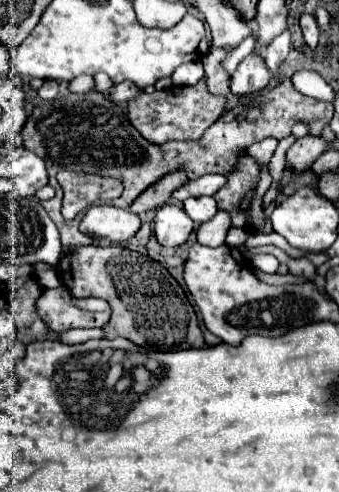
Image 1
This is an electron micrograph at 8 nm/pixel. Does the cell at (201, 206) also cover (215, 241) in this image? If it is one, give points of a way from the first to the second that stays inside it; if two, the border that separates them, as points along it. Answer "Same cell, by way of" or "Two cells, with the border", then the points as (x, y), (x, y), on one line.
Two cells, with the border (197, 227), (201, 223), (206, 223), (207, 221), (209, 221), (209, 219), (212, 219), (218, 213), (218, 210)

